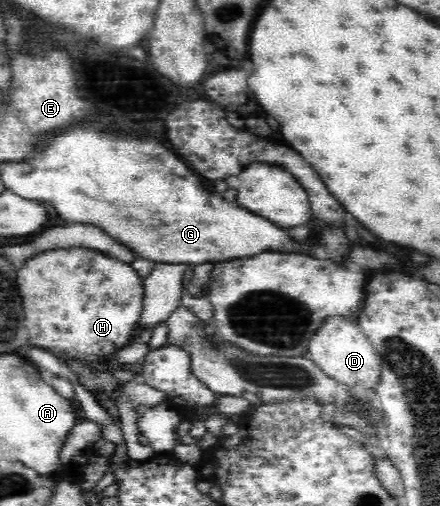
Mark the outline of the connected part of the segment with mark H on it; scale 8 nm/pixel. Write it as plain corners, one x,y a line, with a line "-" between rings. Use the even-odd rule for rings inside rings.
83,247
47,251
37,255
35,259
29,259
27,263
24,262
19,268
17,285
22,305
25,303
25,325
31,337
31,345
51,349
53,353
55,349
57,353
67,349
95,351
95,357
108,358
125,348
137,332
142,319
144,279
138,270
133,269
132,264

